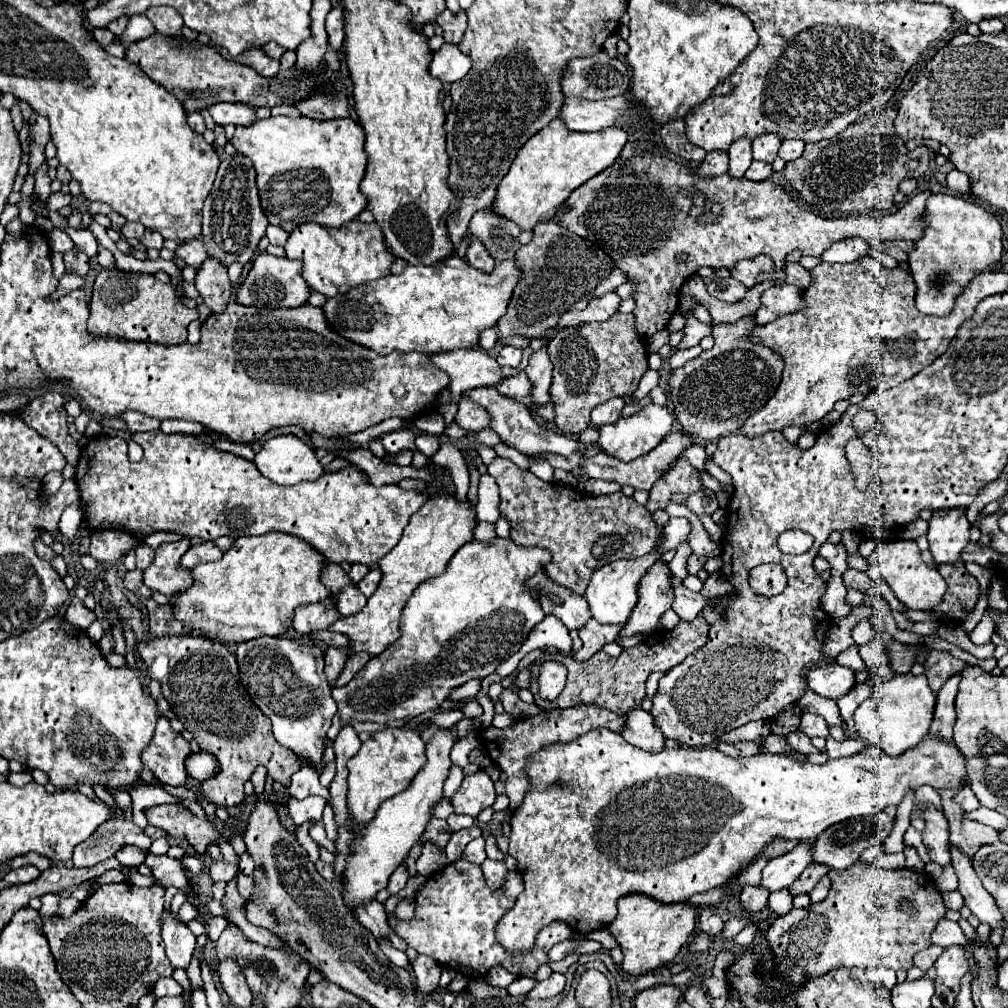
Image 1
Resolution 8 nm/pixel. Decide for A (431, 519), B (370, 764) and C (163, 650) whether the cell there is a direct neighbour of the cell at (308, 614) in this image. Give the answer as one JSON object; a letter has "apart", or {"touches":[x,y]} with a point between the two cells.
{"A":{"touches":[333,623]},"B":"apart","C":"apart"}

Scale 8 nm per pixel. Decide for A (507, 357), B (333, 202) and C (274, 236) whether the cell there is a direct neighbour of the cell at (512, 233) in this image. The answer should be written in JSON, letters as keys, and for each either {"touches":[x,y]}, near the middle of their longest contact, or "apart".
{"A":"apart","B":"apart","C":"apart"}

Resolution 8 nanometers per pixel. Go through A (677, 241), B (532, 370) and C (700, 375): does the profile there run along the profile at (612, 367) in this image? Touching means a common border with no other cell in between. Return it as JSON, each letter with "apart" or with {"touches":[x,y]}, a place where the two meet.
{"A":{"touches":[637,329]},"B":{"touches":[551,371]},"C":"apart"}

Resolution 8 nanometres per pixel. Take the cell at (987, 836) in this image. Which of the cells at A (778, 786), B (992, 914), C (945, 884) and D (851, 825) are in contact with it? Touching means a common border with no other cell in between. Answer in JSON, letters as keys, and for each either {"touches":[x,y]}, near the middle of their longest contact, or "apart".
{"A":{"touches":[948,789]},"B":{"touches":[961,852]},"C":"apart","D":"apart"}

